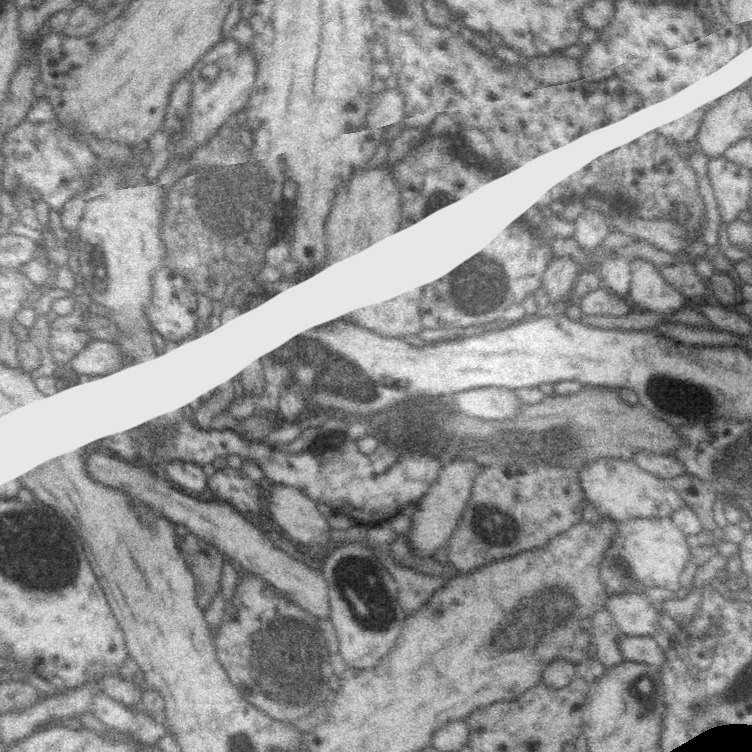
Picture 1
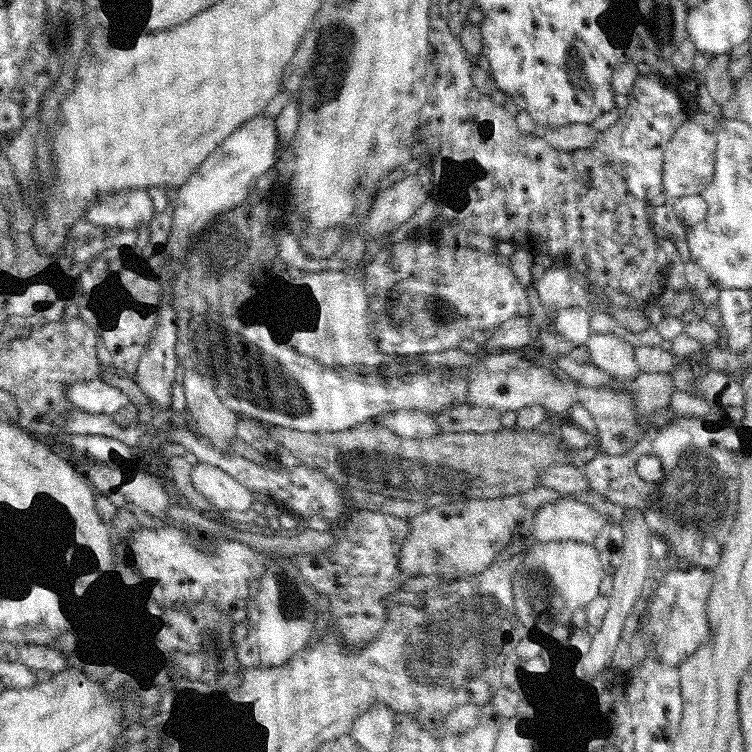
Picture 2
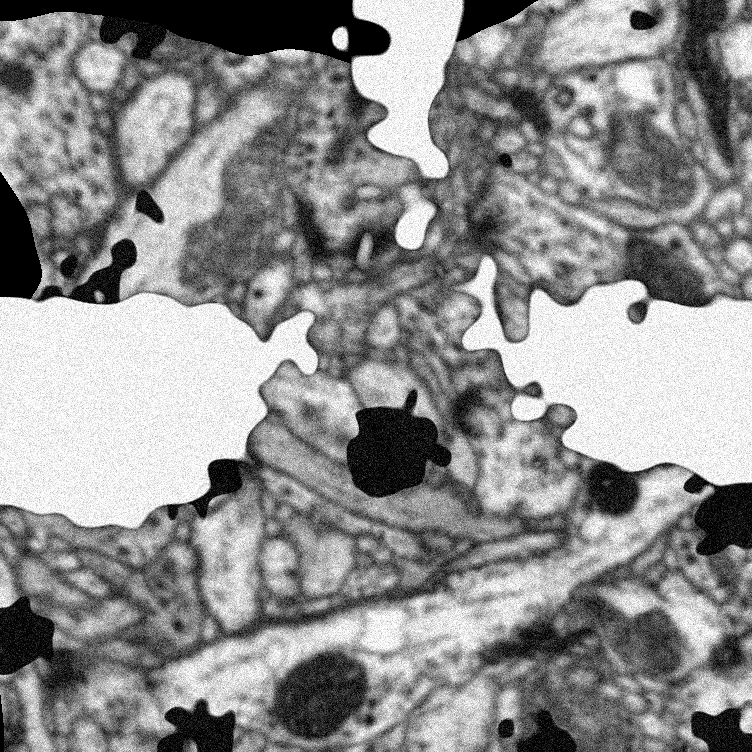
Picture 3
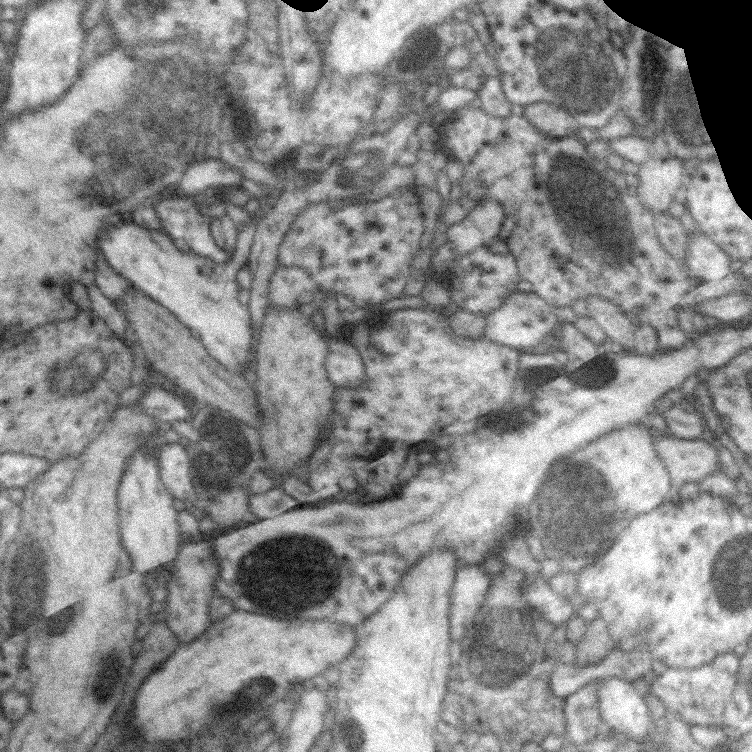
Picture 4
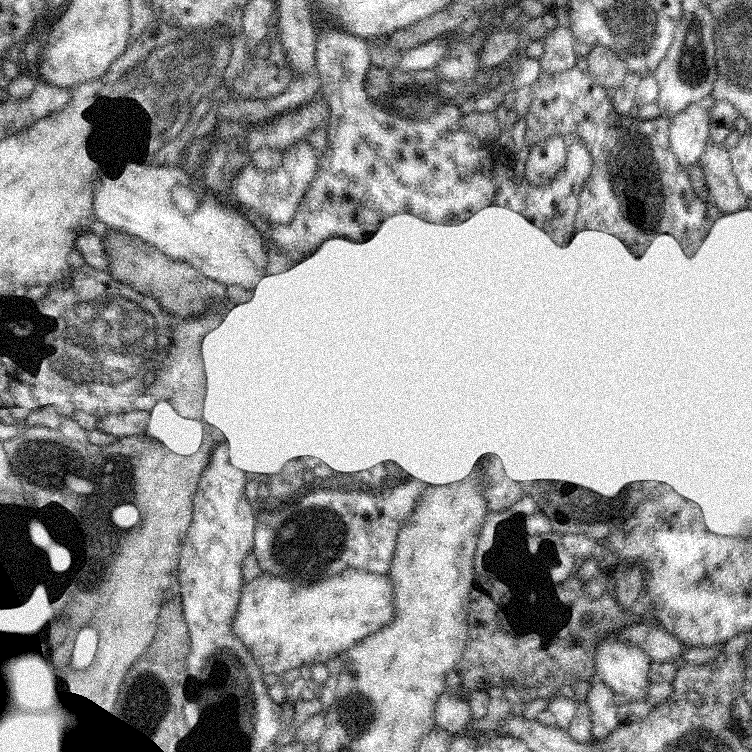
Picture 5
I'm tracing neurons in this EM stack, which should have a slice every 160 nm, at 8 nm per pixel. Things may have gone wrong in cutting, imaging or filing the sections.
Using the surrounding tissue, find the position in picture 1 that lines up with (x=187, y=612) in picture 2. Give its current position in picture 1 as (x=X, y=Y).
(x=256, y=627)

